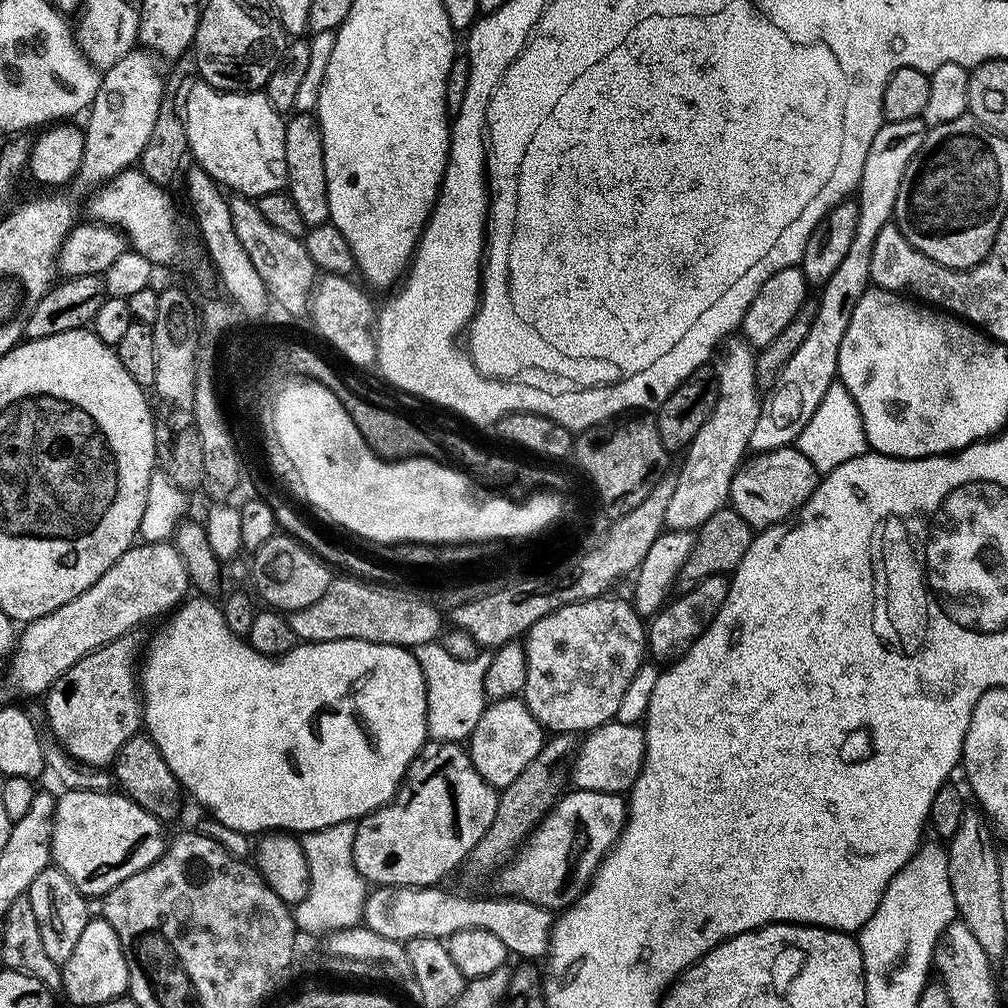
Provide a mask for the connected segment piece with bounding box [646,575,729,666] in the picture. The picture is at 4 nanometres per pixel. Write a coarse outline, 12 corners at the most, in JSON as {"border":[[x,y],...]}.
{"border":[[729,577],[673,595],[646,624],[646,652],[676,663],[726,602]]}

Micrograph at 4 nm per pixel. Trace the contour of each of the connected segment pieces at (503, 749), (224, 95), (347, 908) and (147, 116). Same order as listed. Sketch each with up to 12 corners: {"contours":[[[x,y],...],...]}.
{"contours":[[[523,699],[484,709],[466,741],[502,790],[538,756],[545,729]],[[187,89],[191,159],[249,198],[285,191],[263,91]],[[355,823],[301,835],[299,931],[361,923],[368,886],[353,863]],[[147,50],[100,77],[75,183],[95,189],[139,161],[165,73]]]}

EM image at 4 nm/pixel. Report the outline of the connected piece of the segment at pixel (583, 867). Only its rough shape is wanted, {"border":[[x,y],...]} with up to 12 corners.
{"border":[[568,790],[496,884],[549,910],[588,887],[626,819],[617,793]]}

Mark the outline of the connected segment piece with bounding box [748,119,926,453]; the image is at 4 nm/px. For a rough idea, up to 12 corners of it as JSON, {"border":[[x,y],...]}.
{"border":[[923,119],[880,125],[858,226],[802,346],[763,393],[753,453],[795,445],[826,390]]}

